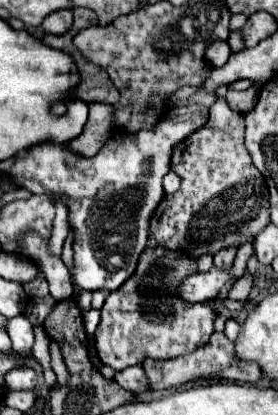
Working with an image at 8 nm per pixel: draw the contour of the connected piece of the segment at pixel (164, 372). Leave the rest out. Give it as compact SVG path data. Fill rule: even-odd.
M213 333L211 339L207 341L207 345L193 351L193 353L173 357L173 359L145 359L141 367L145 371L145 377L149 379L151 391L163 391L163 389L179 387L179 385L193 381L193 379L221 379L221 381L247 383L247 385L253 385L261 379L259 365L239 363L235 359L235 353L233 353L233 341L229 341L223 333Z

